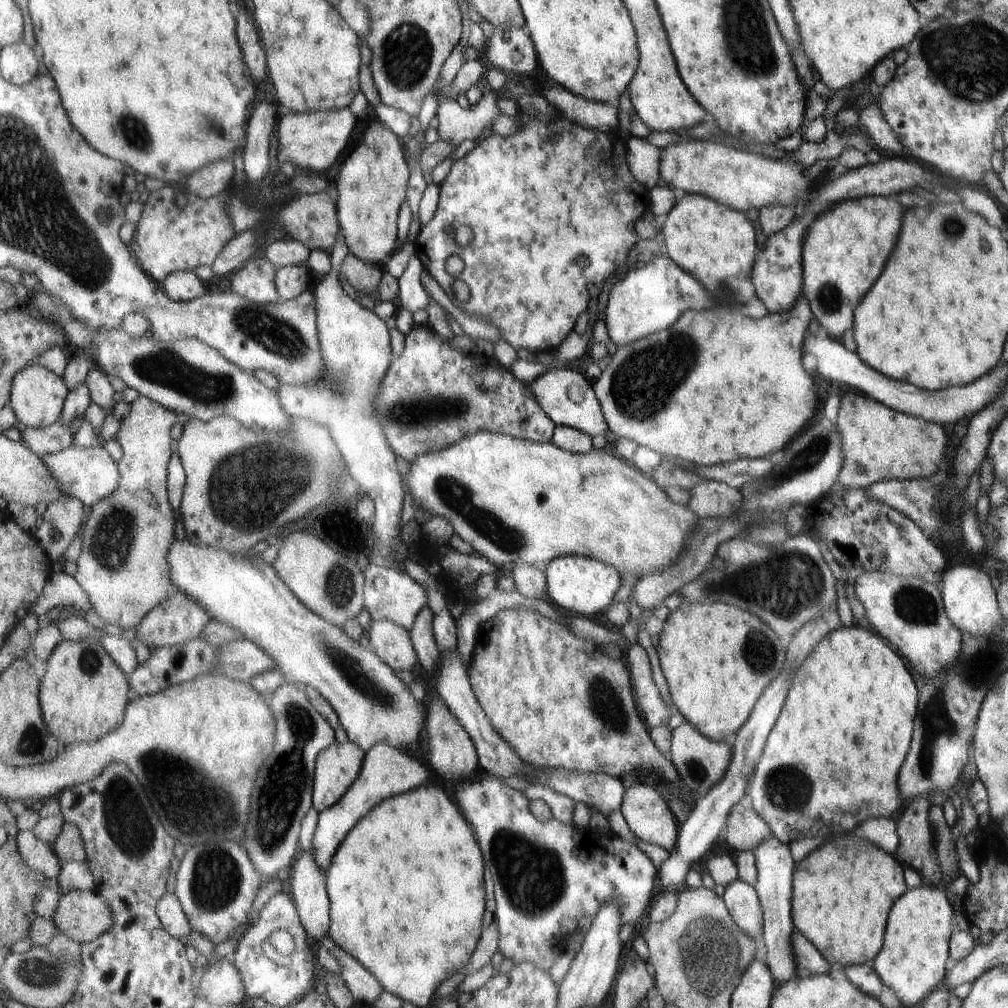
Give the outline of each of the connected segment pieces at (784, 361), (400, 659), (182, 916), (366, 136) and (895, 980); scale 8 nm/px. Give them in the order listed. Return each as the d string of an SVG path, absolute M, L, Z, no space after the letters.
M804 294L795 302L793 308L785 313L770 313L761 319L752 319L743 315L739 310L730 310L718 306L710 306L701 311L686 311L682 318L671 328L658 334L640 339L634 344L619 347L614 358L612 358L603 376L595 382L595 389L602 403L607 423L618 437L626 437L660 454L664 457L671 456L678 459L693 462L698 467L712 466L712 464L726 464L734 462L738 458L766 458L768 454L782 450L814 416L816 408L816 396L812 392L812 380L804 372L800 360L803 354L803 342L807 334L808 324L813 314Z
M373 621L369 630L371 648L395 671L416 669L420 663L412 632L394 621Z
M168 893L156 907L161 921L175 937L181 940L184 936L192 934L194 930L190 919L176 893Z
M375 114L377 120L368 122L361 138L355 144L355 149L345 159L339 178L336 181L339 192L339 220L347 246L350 252L358 258L374 266L386 264L388 258L400 247L398 239L398 218L402 204L406 202L413 172L409 165L409 158L405 140L383 119L384 114Z
M922 886L908 889L892 906L883 945L874 958L876 974L884 985L894 990L904 1006L916 1006L936 990L945 977L949 957L949 940L954 932L953 908L946 899L945 888Z

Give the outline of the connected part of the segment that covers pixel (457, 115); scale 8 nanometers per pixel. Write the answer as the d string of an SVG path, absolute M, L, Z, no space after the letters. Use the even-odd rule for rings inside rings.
M497 90L484 93L482 99L474 108L465 109L458 100L446 99L439 108L438 128L442 141L455 147L464 144L466 139L480 140L492 133L491 122L504 115L498 105L500 95Z

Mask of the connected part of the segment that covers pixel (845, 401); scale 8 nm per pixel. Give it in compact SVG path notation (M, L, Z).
M852 390L842 393L836 424L838 434L842 437L843 468L831 486L830 494L848 489L867 489L871 484L886 479L928 479L937 472L949 445L949 438L941 424L898 412Z

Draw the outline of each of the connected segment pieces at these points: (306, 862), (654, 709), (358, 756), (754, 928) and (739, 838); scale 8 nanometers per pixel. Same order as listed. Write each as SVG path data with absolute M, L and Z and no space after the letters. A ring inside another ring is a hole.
M301 851L292 870L292 879L290 879L293 899L297 904L301 914L301 921L305 929L309 932L310 942L318 949L322 946L320 940L330 937L331 926L333 923L331 915L331 896L329 890L328 878L326 870L322 869L317 863L313 852Z
M639 644L630 648L626 656L628 667L633 672L633 683L637 701L650 729L670 724L672 710L654 680L654 666L648 650Z
M349 740L337 742L318 757L314 800L320 814L345 798L362 774L367 753Z
M740 879L727 884L724 888L723 900L732 917L742 932L749 933L758 940L758 950L764 948L762 942L763 912L757 895L757 889Z
M748 803L735 804L728 813L724 836L733 853L751 851L763 838L770 835L771 828Z

